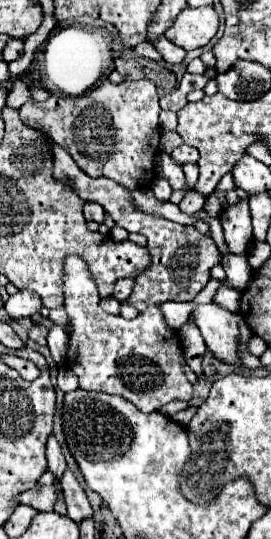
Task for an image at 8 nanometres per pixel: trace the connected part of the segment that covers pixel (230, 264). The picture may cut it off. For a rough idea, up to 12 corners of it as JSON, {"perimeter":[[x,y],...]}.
{"perimeter":[[229,253],[221,265],[227,285],[245,291],[253,275],[247,257]]}

